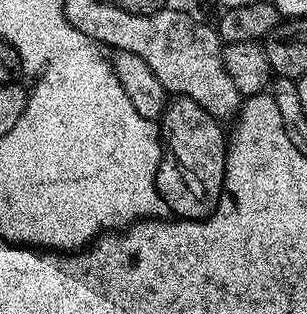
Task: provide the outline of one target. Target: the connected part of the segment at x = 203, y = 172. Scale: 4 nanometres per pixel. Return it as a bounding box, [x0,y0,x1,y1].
[156,96,228,221]

